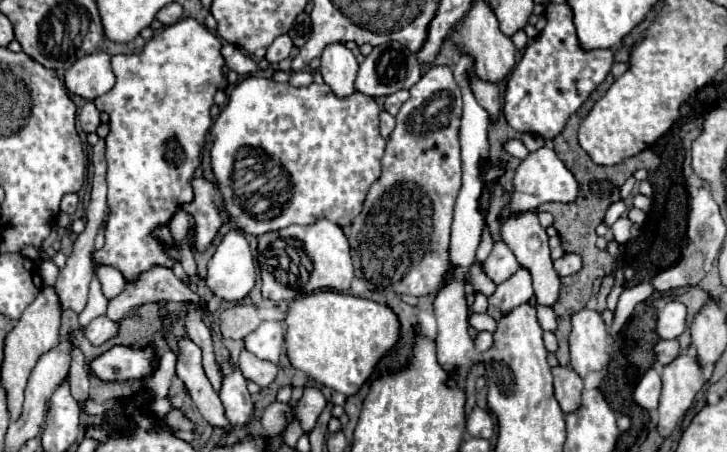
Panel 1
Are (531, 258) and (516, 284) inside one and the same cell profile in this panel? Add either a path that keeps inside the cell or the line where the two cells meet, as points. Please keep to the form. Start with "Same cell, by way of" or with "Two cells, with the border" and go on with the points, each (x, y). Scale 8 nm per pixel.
Two cells, with the border (520, 268), (527, 268), (527, 271), (530, 271), (531, 283), (534, 291), (533, 301)

